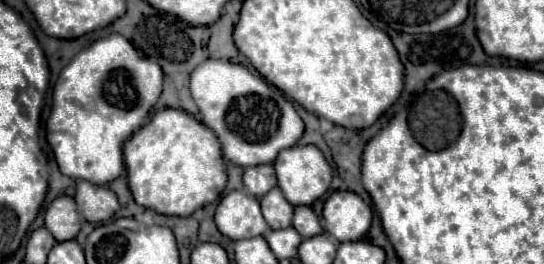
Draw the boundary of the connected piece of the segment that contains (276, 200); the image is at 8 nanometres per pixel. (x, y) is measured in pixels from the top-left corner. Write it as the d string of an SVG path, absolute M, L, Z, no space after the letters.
M277 187L271 189L271 193L267 193L267 197L263 197L259 203L263 209L263 217L271 229L291 227L293 205L287 203L287 199L283 197L283 193Z

